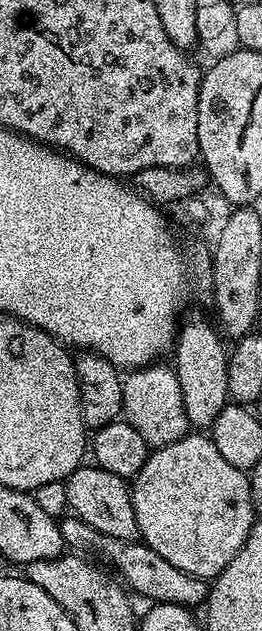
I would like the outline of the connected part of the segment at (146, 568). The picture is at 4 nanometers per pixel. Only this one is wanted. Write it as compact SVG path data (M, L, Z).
M75 515L65 516L59 522L59 526L62 531L62 539L69 550L79 551L84 555L101 553L117 569L115 572L118 574L119 580L133 594L135 594L134 592L141 593L146 599L145 602L157 604L166 602L189 607L203 606L207 602L210 585L205 578L190 575L190 571L182 571L182 567L174 567L174 563L162 559L162 555L158 555L158 551L154 551L143 541L114 539L110 535L94 531L94 527L90 527L90 523L86 523Z

